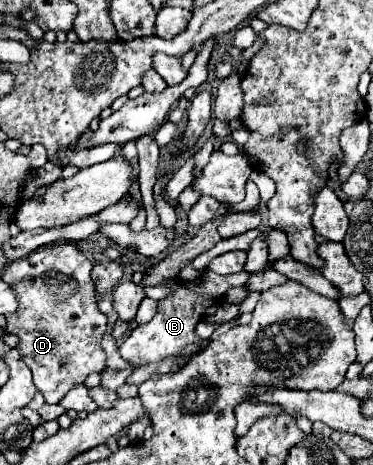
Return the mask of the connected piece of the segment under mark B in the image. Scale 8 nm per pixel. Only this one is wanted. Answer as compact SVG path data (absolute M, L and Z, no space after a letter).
M204 269L204 273L192 281L182 281L180 277L164 279L160 285L168 287L168 295L158 301L158 311L152 321L138 325L132 329L128 339L120 345L120 355L130 361L134 367L146 365L146 363L156 363L164 359L182 359L184 347L196 343L200 345L200 351L204 349L204 341L196 335L196 325L204 319L206 311L226 295L228 289L240 287L248 283L248 273L232 273L232 275L218 275L214 271Z

